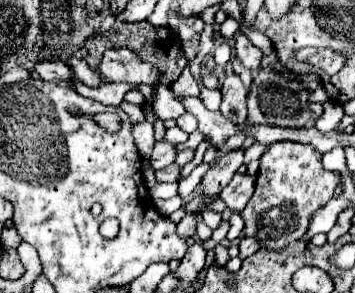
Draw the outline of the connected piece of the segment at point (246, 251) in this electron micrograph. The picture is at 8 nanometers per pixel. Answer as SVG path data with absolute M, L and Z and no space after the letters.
M244 238L244 240L240 240L240 246L238 246L238 256L242 258L242 260L246 260L248 256L252 256L256 250L258 250L260 246L258 246L258 242L254 240L254 238Z

